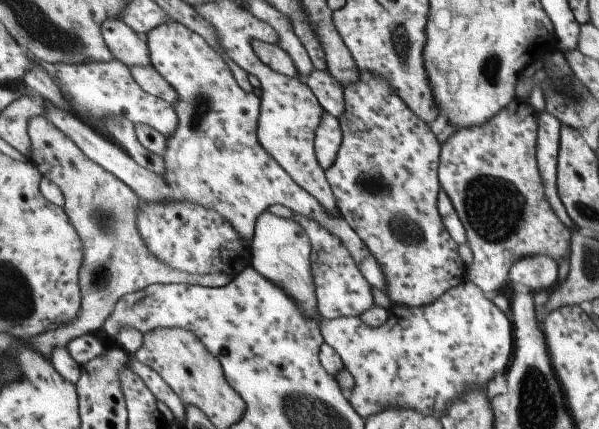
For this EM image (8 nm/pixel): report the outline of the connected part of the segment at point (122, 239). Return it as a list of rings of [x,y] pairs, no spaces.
[[[43,115],[29,121],[33,152],[30,162],[43,177],[56,182],[65,197],[65,212],[73,222],[84,246],[85,258],[80,270],[83,297],[81,312],[68,325],[31,337],[27,346],[52,361],[55,349],[67,348],[76,338],[103,330],[117,303],[129,293],[158,284],[187,283],[204,287],[224,287],[234,277],[224,274],[190,275],[156,259],[137,228],[137,207],[142,198],[116,175],[93,162],[64,131],[60,131]]]

